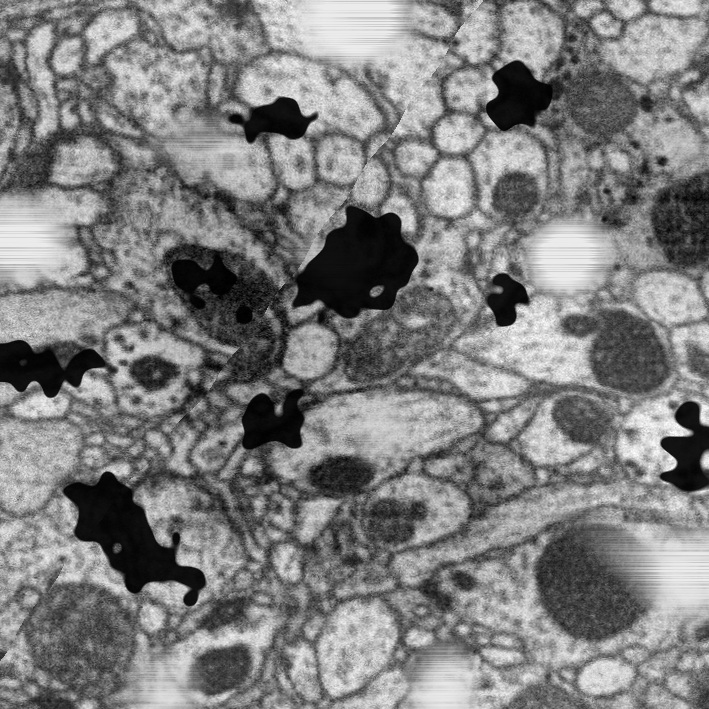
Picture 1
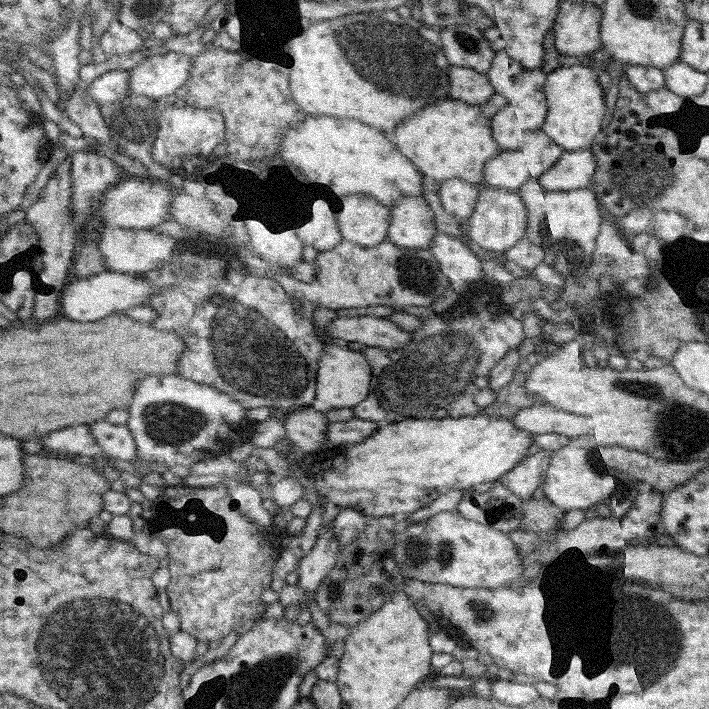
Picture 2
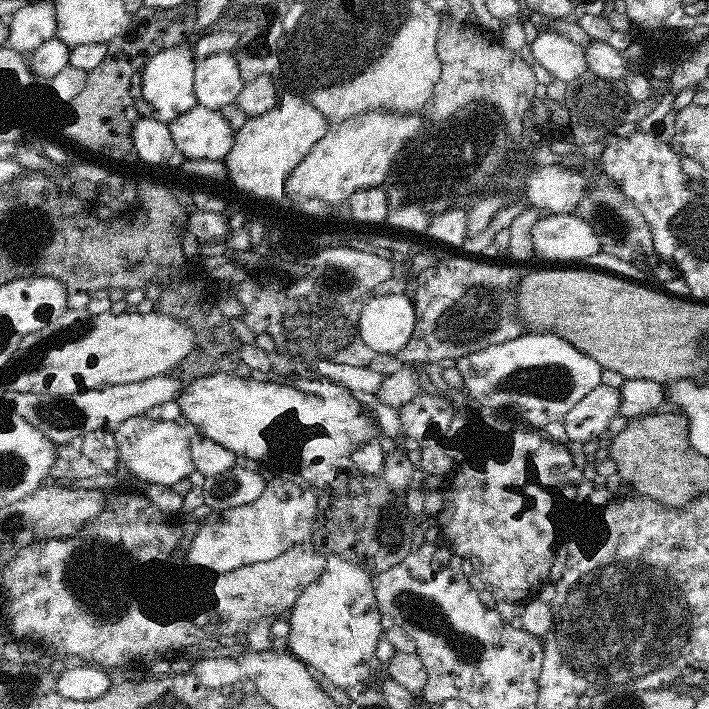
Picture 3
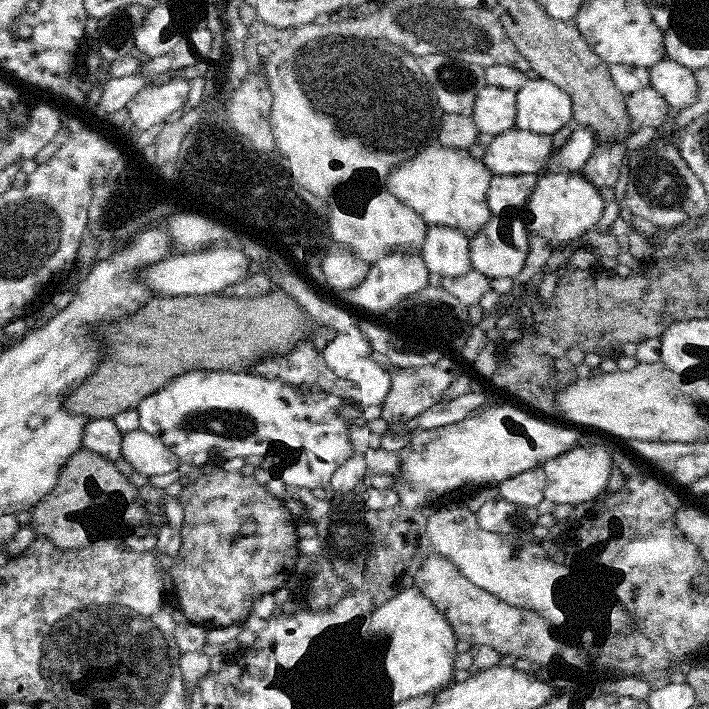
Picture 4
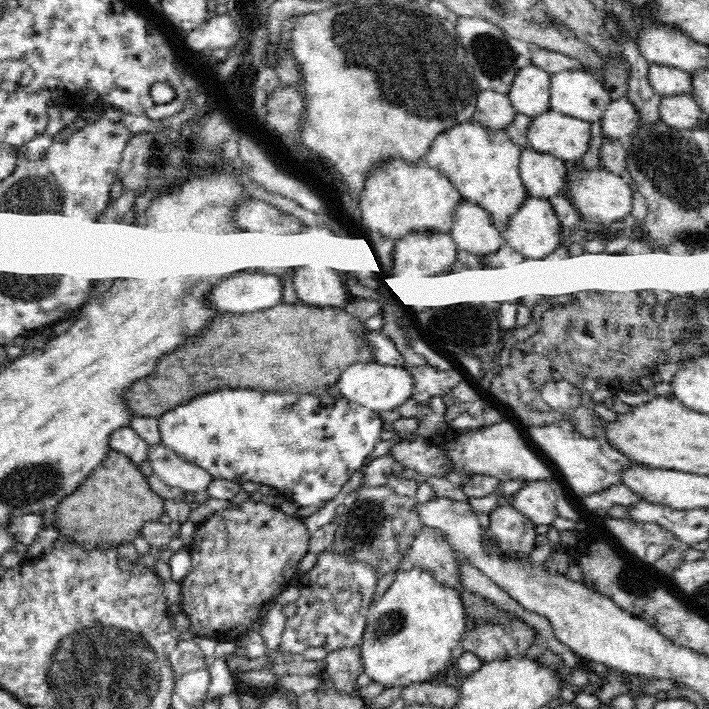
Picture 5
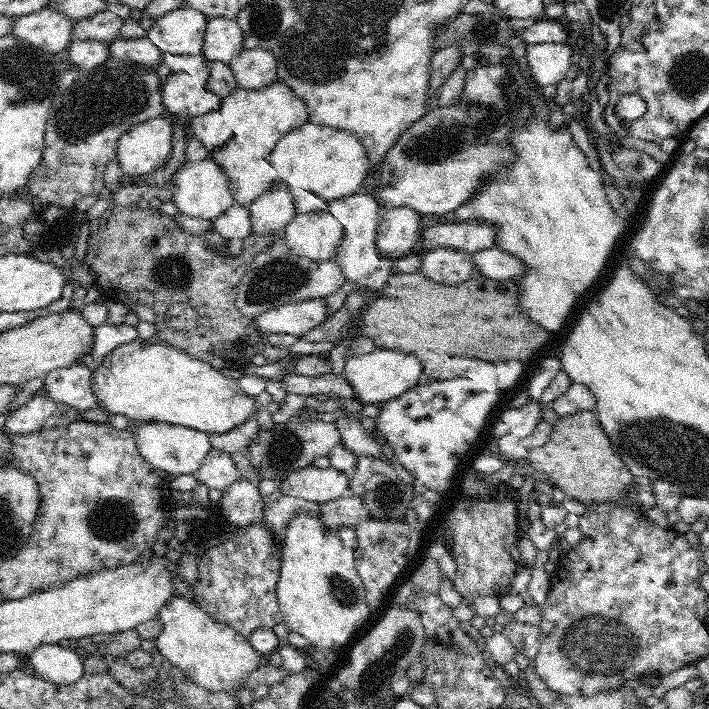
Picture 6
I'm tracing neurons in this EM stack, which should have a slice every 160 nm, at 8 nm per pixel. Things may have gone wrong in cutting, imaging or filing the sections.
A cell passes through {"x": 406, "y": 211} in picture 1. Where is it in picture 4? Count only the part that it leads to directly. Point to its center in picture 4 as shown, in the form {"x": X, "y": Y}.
{"x": 469, "y": 288}

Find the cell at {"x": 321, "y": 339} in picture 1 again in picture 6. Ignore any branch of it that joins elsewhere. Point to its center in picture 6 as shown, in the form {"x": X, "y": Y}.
{"x": 385, "y": 373}

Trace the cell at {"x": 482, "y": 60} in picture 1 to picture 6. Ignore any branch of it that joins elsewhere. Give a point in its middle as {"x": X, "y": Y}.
{"x": 223, "y": 42}

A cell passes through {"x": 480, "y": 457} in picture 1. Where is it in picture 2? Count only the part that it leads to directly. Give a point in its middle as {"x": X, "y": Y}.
{"x": 540, "y": 516}

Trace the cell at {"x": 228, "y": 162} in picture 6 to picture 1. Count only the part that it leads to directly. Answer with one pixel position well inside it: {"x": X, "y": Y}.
{"x": 416, "y": 74}

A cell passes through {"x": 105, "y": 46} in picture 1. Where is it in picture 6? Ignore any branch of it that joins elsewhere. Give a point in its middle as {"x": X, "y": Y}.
{"x": 549, "y": 63}

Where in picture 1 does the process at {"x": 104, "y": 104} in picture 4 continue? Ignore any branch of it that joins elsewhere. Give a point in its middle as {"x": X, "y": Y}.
{"x": 65, "y": 60}

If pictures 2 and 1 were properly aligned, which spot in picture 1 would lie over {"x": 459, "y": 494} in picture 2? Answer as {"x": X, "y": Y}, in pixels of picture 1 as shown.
{"x": 434, "y": 465}

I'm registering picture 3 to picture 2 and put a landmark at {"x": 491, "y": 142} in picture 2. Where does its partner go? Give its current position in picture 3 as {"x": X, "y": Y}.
{"x": 243, "y": 145}

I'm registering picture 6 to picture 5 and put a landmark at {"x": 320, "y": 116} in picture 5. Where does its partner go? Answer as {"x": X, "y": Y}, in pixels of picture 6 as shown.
{"x": 429, "y": 74}

